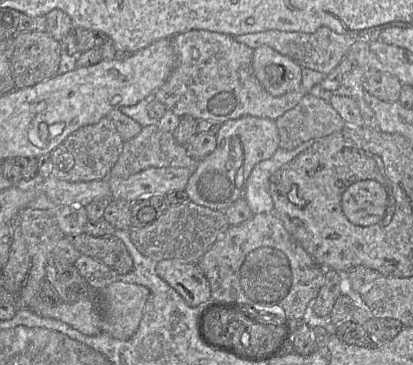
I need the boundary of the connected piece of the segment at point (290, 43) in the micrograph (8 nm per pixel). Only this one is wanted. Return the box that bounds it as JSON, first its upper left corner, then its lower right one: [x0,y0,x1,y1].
[233,27,356,75]

